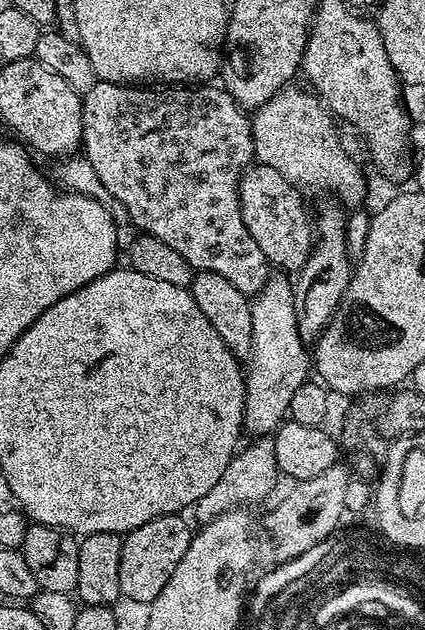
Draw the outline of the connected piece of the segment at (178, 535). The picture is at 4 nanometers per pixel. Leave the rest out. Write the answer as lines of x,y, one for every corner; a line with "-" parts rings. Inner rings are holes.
182,515
153,518
153,522
145,522
145,526
137,526
137,530
123,536
121,550
121,593
129,599
150,604
165,590
165,582
177,570
177,562
185,558
185,550
189,550
189,542
193,528
183,521

